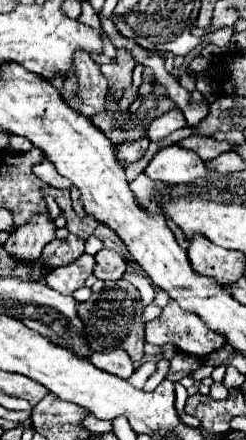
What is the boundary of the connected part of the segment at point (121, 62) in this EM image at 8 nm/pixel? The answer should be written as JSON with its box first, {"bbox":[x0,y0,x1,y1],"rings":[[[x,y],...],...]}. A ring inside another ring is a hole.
{"bbox":[101,50,135,90],"rings":[[[117,50],[115,64],[111,66],[101,66],[105,72],[105,78],[109,80],[111,90],[127,90],[131,86],[131,70],[135,68],[133,58],[125,50]]]}

